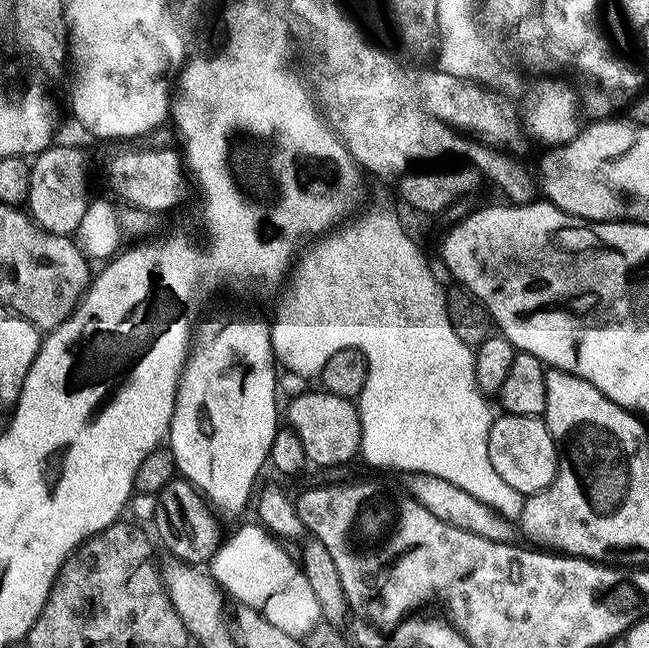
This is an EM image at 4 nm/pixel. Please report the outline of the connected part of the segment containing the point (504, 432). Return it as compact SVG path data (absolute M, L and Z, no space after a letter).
M497 415L490 426L488 449L490 466L498 470L500 484L521 492L521 497L527 498L549 488L556 477L556 443L539 416Z

